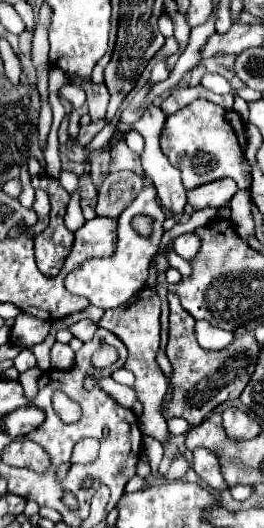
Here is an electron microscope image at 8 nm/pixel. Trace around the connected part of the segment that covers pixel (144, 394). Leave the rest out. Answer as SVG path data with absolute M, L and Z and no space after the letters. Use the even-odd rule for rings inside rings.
M145 285L129 303L115 307L115 309L107 309L103 313L99 325L109 329L111 333L115 333L129 351L129 357L123 367L135 375L135 391L145 407L143 415L139 417L141 431L147 435L153 435L159 441L165 441L167 439L167 423L161 413L161 401L163 401L167 387L165 387L165 375L163 375L161 367L157 365L157 351L159 351L159 341L161 341L159 339L159 331L161 331L159 311L161 311L161 299L157 295L157 285Z

